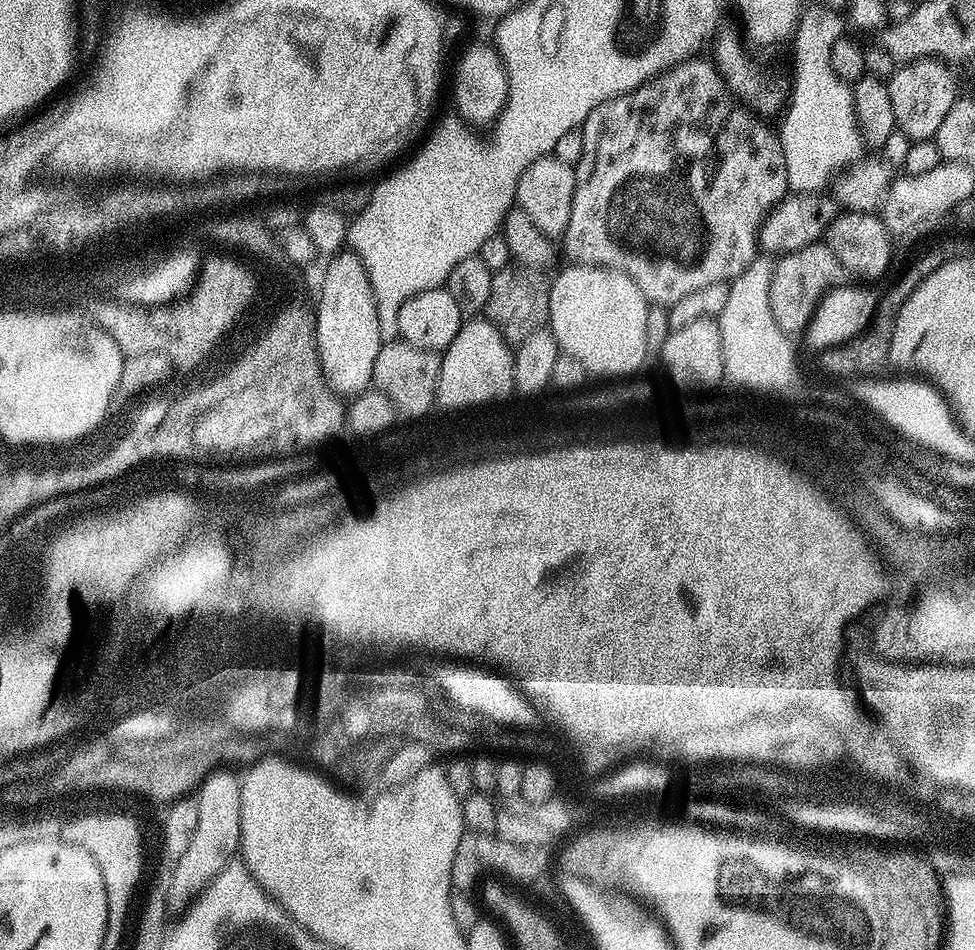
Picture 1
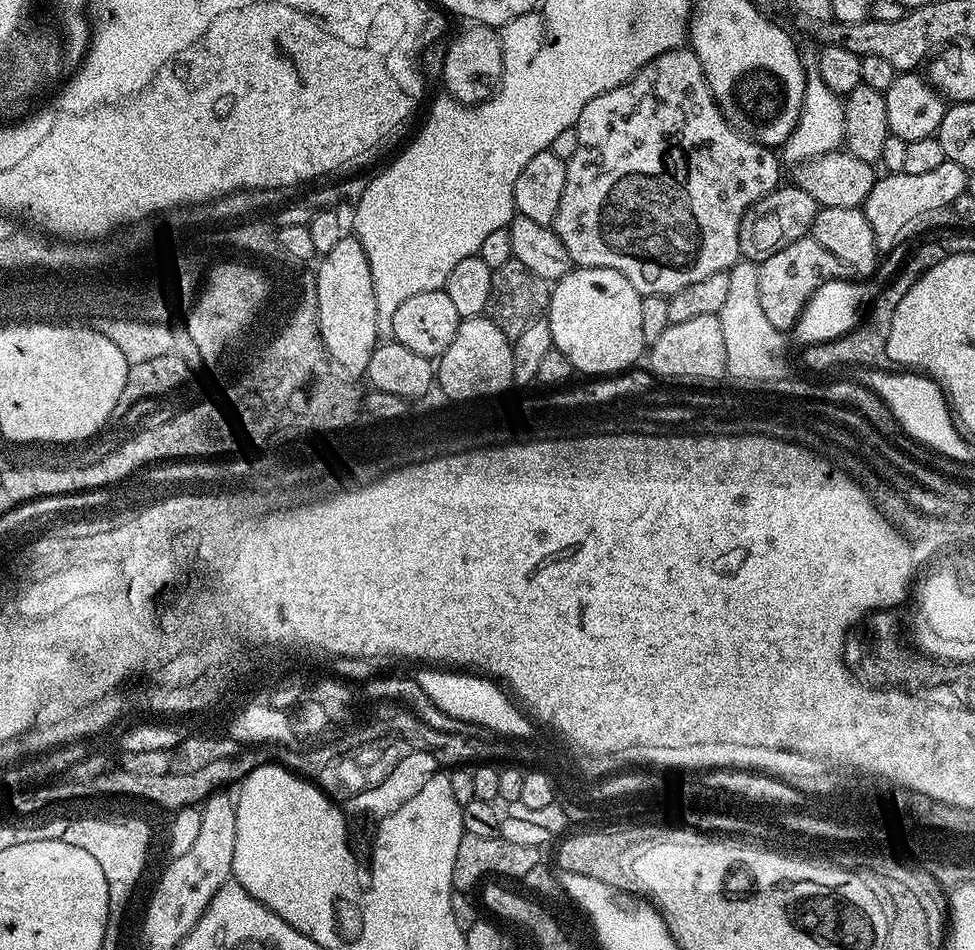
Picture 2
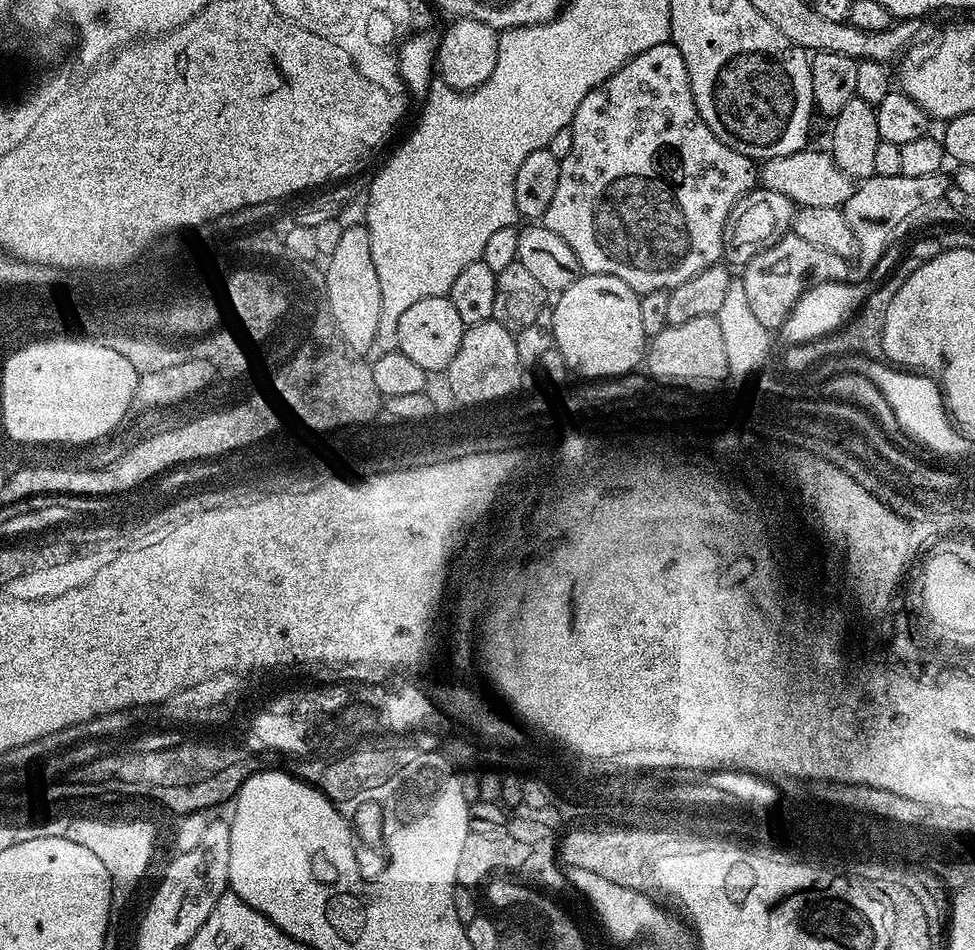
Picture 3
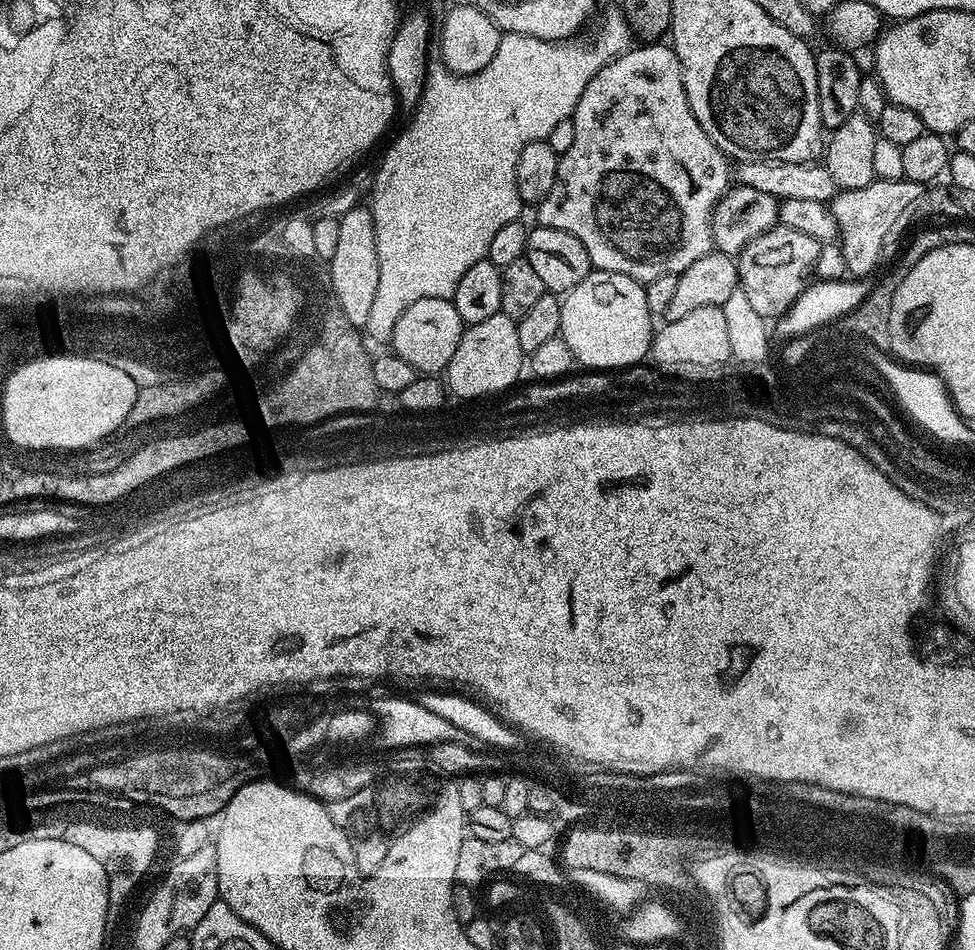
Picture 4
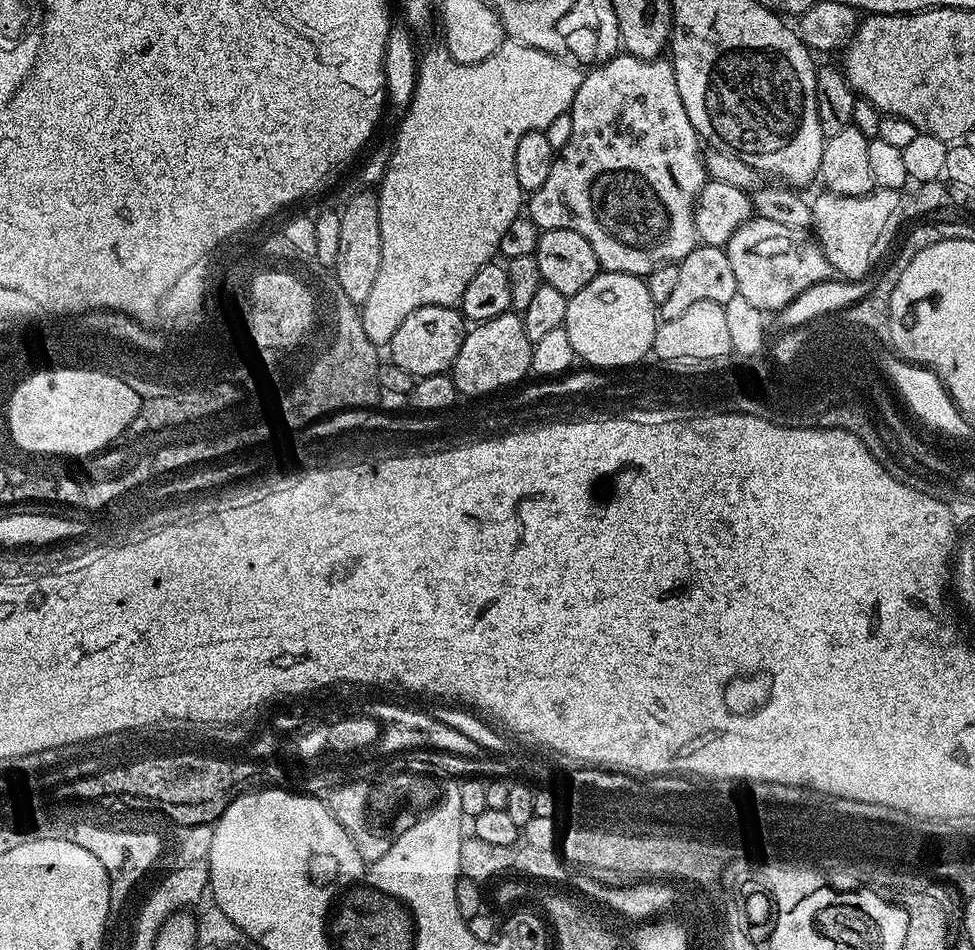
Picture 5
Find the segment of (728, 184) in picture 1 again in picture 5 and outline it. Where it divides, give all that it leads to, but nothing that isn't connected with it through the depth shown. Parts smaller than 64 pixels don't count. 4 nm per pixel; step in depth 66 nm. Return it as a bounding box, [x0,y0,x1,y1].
[526,54,706,278]

